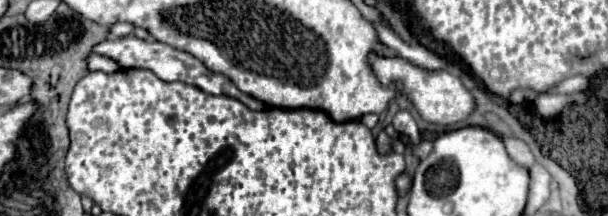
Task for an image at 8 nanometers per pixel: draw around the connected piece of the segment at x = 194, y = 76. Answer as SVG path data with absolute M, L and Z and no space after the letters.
M124 36L124 38L106 40L106 42L98 44L98 46L94 48L94 52L104 54L104 56L116 60L116 62L120 64L120 68L146 68L146 70L154 72L154 74L156 74L160 80L164 80L164 82L176 82L176 80L178 80L178 82L196 86L196 88L204 90L206 94L230 96L230 98L236 98L236 100L240 100L242 104L246 104L250 110L264 110L264 108L266 108L260 100L254 100L252 96L246 96L244 92L240 92L228 76L216 74L216 72L208 70L198 58L190 56L188 52L178 50L178 48L172 48L172 46L162 44L162 42L156 42L156 40L140 40L140 38L136 38L136 36Z

